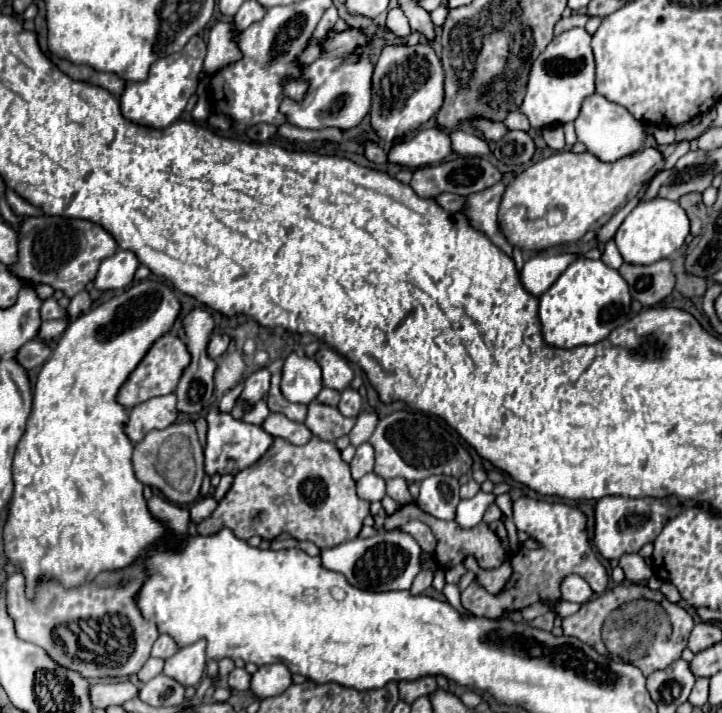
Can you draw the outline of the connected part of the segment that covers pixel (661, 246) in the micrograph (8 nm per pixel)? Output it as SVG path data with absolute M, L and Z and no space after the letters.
M654 198L650 202L640 202L618 228L614 242L624 258L624 262L632 264L652 264L662 258L672 256L676 250L684 246L686 236L690 234L690 220L684 208L678 202Z

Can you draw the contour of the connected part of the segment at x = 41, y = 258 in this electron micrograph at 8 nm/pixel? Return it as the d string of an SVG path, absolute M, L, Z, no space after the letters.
M60 216L26 218L18 238L18 262L10 266L10 272L18 278L50 284L52 288L62 290L68 298L84 290L86 284L96 278L100 262L104 258L110 258L118 250L116 240L102 226L90 220L74 220Z

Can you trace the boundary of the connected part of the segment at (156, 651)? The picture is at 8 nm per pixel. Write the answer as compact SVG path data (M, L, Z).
M162 634L156 642L154 642L154 648L152 648L152 656L156 658L170 658L172 654L176 654L178 646L176 646L176 640L174 638L168 638L168 634Z

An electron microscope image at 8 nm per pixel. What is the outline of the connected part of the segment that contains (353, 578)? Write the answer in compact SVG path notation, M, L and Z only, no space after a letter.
M382 532L372 538L354 538L344 544L322 550L322 566L346 576L346 580L362 590L386 592L408 590L414 576L420 572L420 546L404 532Z

